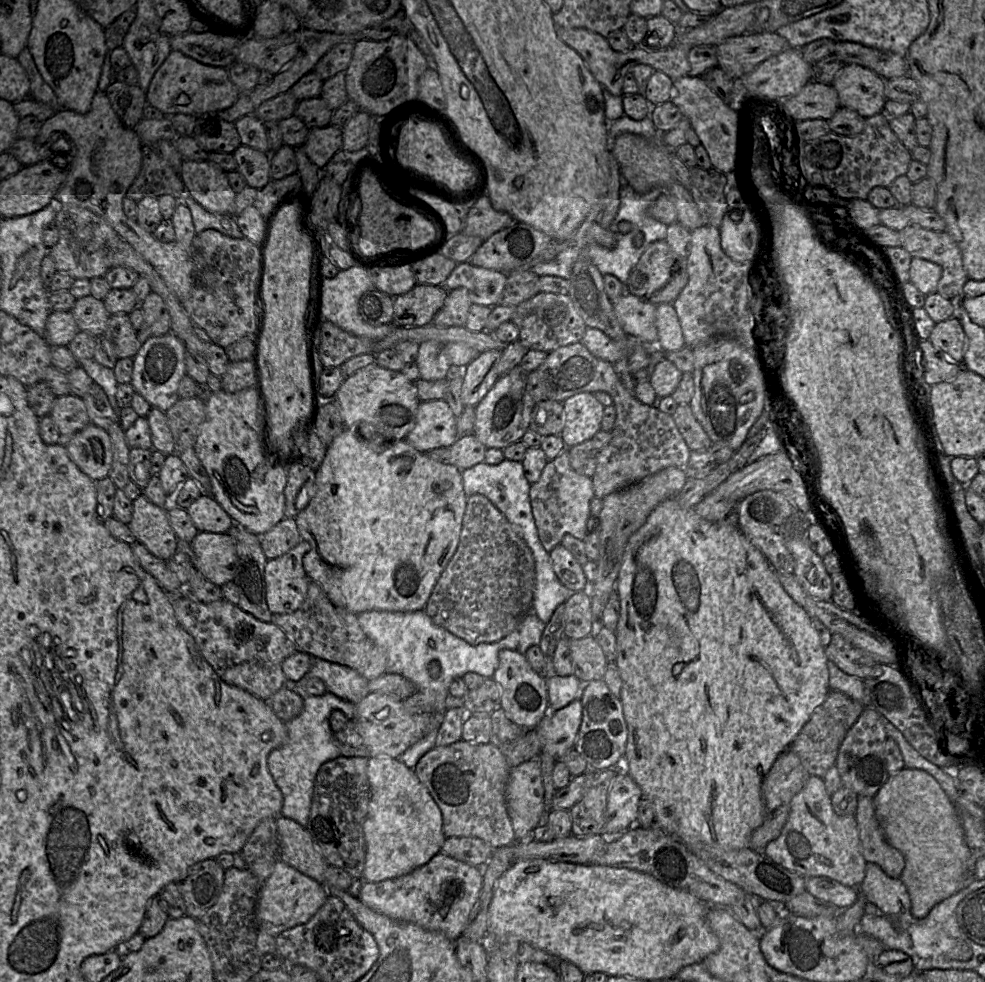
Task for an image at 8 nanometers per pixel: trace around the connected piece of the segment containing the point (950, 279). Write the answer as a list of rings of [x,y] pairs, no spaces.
[[[911,224],[899,233],[902,247],[912,257],[931,261],[941,267],[937,293],[951,301],[958,300],[968,276],[959,246],[951,235],[946,231],[932,231]]]

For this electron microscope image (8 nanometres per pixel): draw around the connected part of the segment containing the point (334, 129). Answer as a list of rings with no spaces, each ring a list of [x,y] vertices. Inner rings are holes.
[[[327,125],[311,128],[302,145],[308,158],[320,169],[323,169],[332,156],[342,149],[342,127]]]

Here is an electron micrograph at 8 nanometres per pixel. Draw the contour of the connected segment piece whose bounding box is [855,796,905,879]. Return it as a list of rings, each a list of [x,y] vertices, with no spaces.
[[[858,796],[855,818],[865,860],[880,866],[889,877],[900,878],[905,867],[905,858],[885,839],[876,817],[873,797]]]

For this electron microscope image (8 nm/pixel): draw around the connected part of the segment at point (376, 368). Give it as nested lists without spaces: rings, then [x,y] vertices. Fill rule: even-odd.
[[[373,362],[347,376],[333,399],[339,406],[347,428],[363,421],[376,427],[388,442],[400,441],[414,428],[421,402],[414,382],[401,371],[394,371]]]

